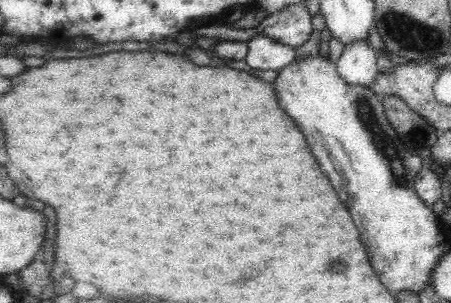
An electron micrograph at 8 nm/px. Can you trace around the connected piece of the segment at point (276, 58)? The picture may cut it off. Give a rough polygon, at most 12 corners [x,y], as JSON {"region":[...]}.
{"region":[[252,36],[248,67],[282,71],[297,59],[296,50],[275,39]]}

